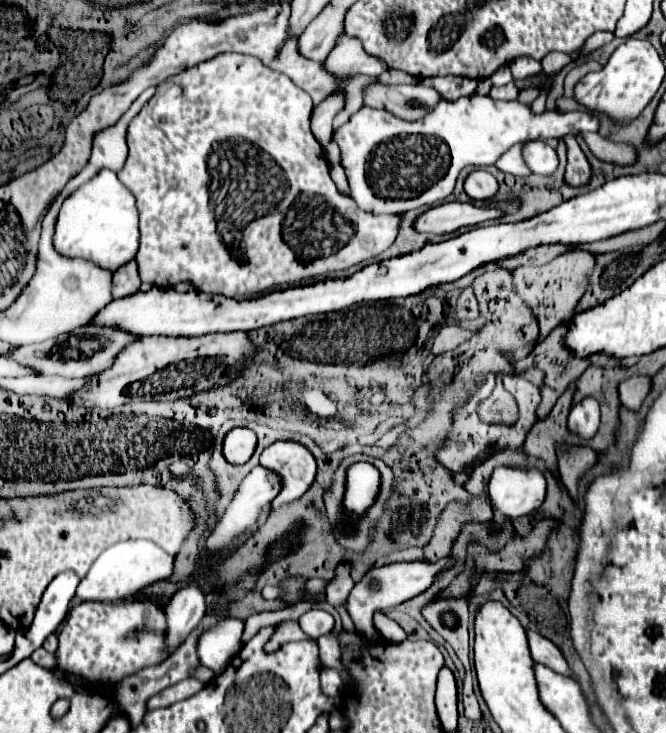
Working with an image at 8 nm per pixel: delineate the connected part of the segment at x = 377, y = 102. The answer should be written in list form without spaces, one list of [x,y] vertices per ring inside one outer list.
[[[375,84],[365,90],[365,104],[383,108],[403,120],[425,118],[437,104],[441,96],[433,88],[421,84],[411,86],[383,86]]]

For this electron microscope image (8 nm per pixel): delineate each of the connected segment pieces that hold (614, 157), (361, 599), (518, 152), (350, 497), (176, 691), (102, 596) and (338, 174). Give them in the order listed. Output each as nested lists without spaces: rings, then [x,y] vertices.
[[[581,132],[585,144],[589,146],[591,154],[603,162],[609,164],[617,164],[617,166],[629,166],[633,162],[637,162],[637,152],[633,148],[633,144],[629,142],[611,142],[599,134],[591,134],[591,132]]]
[[[445,556],[433,564],[429,564],[429,562],[391,562],[391,564],[373,566],[371,570],[367,570],[365,576],[359,582],[355,582],[353,590],[349,592],[349,596],[343,604],[347,614],[353,620],[355,628],[359,630],[359,634],[373,643],[379,642],[382,636],[374,626],[373,612],[377,608],[393,608],[393,606],[421,594],[423,590],[427,590],[431,586],[431,580],[435,578],[435,574],[439,574],[447,564],[449,564],[449,558]]]
[[[521,142],[519,146],[511,146],[511,150],[507,150],[499,158],[499,162],[495,162],[495,168],[505,174],[513,174],[513,176],[529,176],[531,170],[523,162],[523,146],[525,144],[527,142]]]
[[[357,462],[347,472],[347,490],[345,490],[345,510],[353,514],[365,512],[379,492],[379,472],[373,464]]]
[[[187,678],[187,680],[175,684],[175,686],[167,688],[167,690],[163,690],[163,692],[151,696],[151,700],[147,702],[147,710],[165,708],[165,706],[171,706],[171,704],[175,704],[175,702],[179,702],[179,700],[185,700],[185,698],[189,698],[191,694],[197,694],[197,692],[201,690],[201,686],[203,686],[201,680],[197,680],[197,678]]]
[[[127,540],[107,548],[77,586],[77,598],[83,602],[119,602],[135,598],[143,586],[165,580],[173,574],[173,556],[147,540]]]
[[[331,164],[331,178],[333,178],[333,182],[337,184],[337,188],[339,188],[343,194],[349,194],[347,178],[345,178],[345,172],[343,172],[341,164]]]

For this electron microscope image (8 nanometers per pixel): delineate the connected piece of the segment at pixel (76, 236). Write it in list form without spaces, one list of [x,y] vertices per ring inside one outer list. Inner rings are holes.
[[[101,170],[93,180],[83,184],[63,202],[53,240],[59,254],[71,258],[83,256],[97,266],[115,272],[137,254],[139,214],[135,208],[135,196],[119,182],[117,174]],[[79,242],[83,242],[83,246]]]

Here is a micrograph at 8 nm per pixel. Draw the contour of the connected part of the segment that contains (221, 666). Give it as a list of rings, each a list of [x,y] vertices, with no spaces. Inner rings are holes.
[[[227,618],[217,626],[213,626],[211,630],[203,632],[197,646],[201,664],[209,668],[215,676],[223,674],[233,654],[239,652],[241,634],[243,634],[243,622],[237,618]]]

